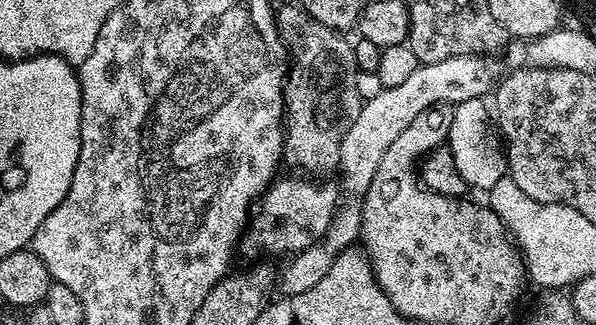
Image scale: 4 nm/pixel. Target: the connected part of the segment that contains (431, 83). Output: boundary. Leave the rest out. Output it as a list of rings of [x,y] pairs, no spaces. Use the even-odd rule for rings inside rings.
[[[458,55],[450,59],[442,59],[442,63],[426,63],[419,65],[398,87],[381,88],[378,95],[367,98],[360,105],[355,119],[350,123],[346,135],[342,139],[339,172],[344,173],[342,193],[355,203],[363,202],[366,191],[374,179],[374,171],[378,171],[378,163],[382,163],[382,155],[386,155],[386,147],[422,115],[422,111],[433,105],[461,105],[475,97],[483,98],[484,92],[491,90],[492,69],[483,56]]]

